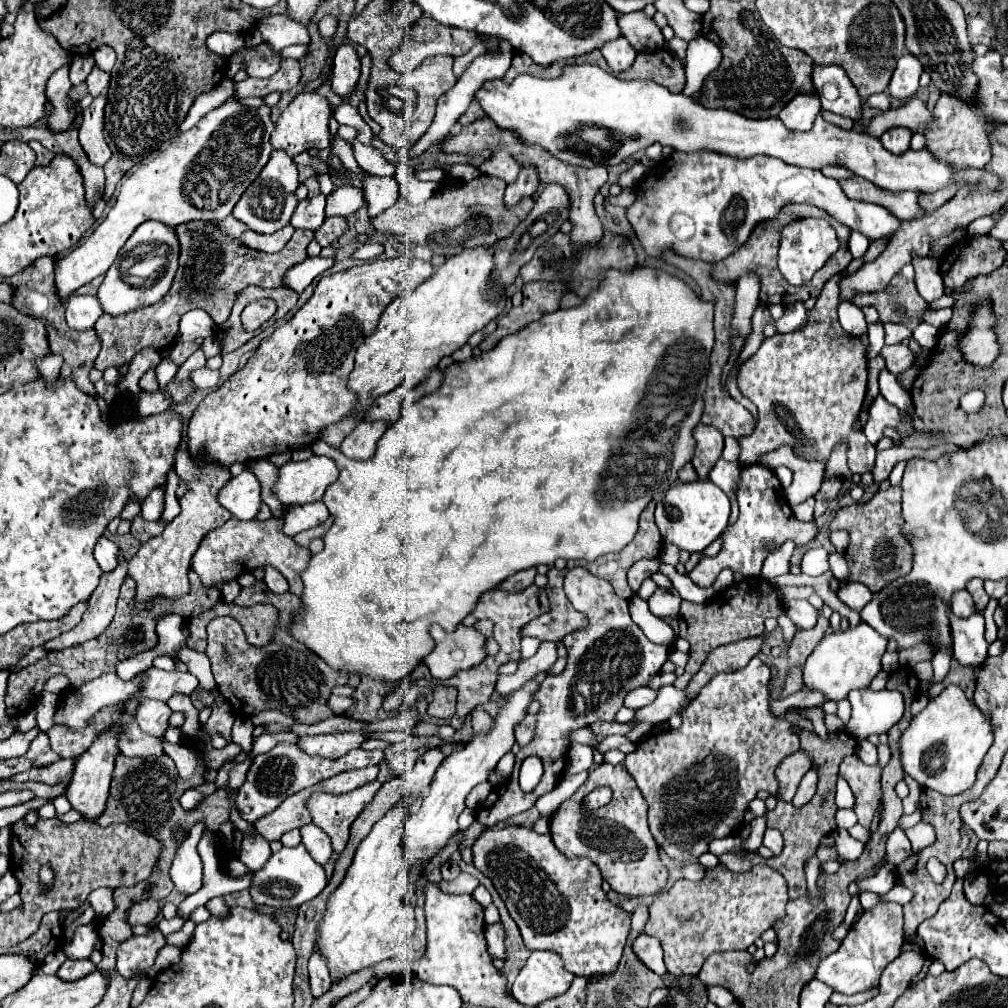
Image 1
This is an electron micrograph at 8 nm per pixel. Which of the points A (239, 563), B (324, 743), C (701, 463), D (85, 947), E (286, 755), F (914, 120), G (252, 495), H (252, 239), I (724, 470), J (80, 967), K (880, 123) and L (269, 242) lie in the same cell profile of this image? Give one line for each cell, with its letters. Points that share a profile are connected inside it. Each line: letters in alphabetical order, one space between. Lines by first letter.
A
B
C
D
E
F K
G
H L
I
J

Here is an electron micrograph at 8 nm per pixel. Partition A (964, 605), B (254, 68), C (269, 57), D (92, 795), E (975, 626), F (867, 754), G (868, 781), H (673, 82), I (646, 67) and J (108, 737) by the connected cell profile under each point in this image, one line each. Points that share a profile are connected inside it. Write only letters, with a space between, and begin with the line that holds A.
A
B C
D J
E
F
G
H I

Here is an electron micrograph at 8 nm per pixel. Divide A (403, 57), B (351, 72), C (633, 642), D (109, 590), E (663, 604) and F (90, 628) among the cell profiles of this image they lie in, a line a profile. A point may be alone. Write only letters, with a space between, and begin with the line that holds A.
A
B
C
D F
E

